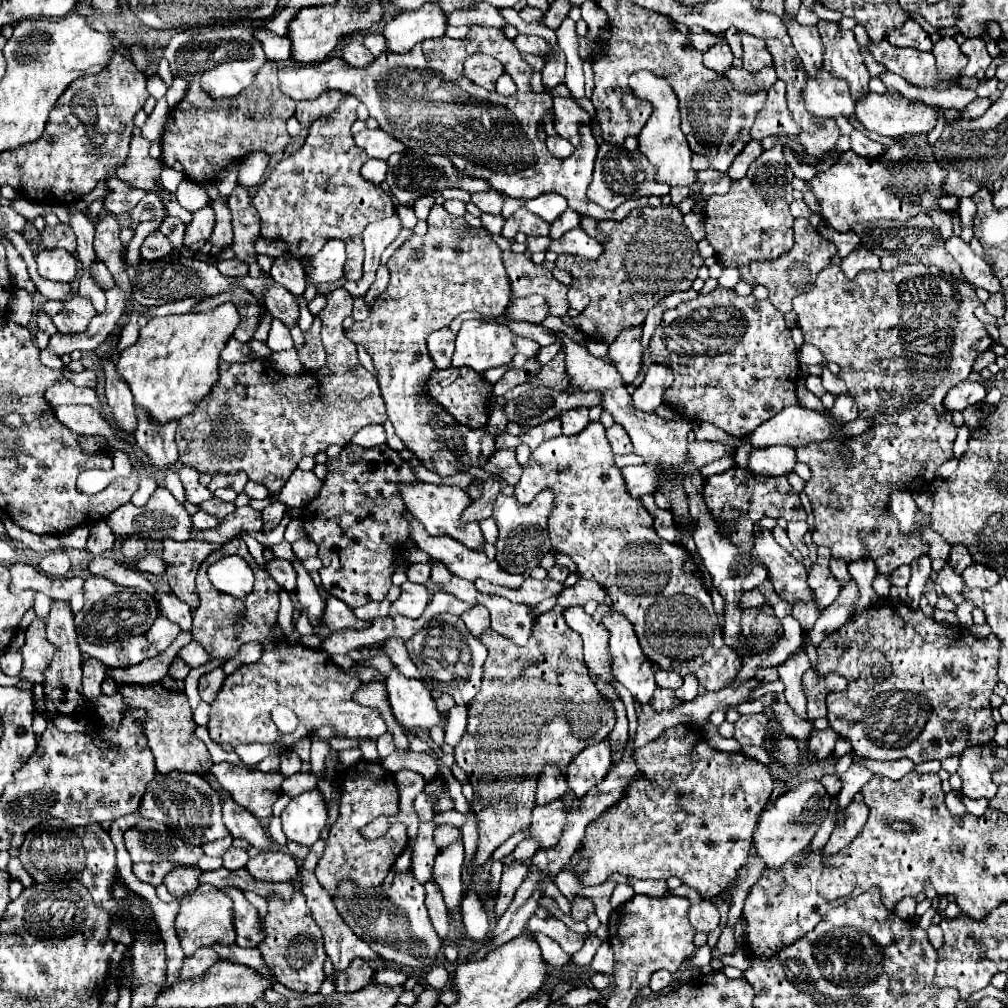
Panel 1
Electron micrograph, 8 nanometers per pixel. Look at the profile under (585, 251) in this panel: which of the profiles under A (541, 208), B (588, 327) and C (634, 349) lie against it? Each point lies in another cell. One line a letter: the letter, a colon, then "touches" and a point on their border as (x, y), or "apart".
A: apart
B: touches (583, 257)
C: apart

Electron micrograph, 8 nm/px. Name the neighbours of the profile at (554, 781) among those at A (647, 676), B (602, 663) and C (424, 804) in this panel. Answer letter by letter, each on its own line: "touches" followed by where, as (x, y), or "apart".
A: apart
B: apart
C: apart

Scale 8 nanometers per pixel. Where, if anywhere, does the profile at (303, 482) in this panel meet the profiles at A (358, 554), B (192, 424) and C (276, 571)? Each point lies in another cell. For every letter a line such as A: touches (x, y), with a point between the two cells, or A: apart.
A: touches (313, 497)
B: touches (287, 480)
C: apart

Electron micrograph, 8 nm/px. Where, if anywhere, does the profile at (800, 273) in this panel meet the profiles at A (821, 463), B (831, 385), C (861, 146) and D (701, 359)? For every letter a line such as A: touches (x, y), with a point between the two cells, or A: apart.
A: touches (811, 287)
B: apart
C: apart
D: touches (774, 305)

